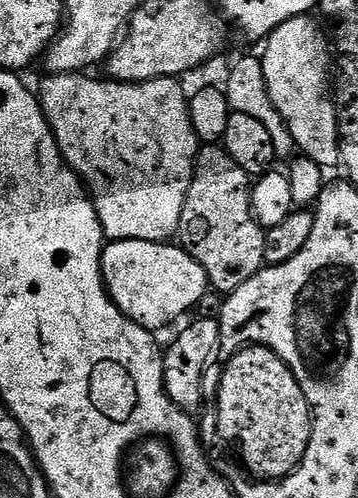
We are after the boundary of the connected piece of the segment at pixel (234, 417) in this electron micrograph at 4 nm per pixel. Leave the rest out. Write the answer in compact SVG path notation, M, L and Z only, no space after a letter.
M250 345L226 360L218 382L218 436L239 445L246 472L252 478L284 479L306 455L313 432L309 402L290 367L273 350Z

